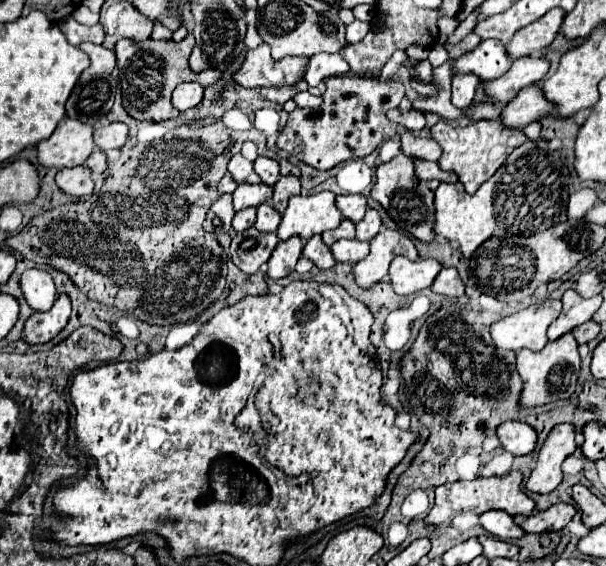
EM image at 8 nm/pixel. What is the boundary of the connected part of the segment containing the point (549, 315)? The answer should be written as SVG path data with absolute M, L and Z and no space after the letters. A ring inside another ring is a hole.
M545 299L519 313L495 321L489 331L495 347L499 349L543 349L547 345L547 327L559 317L561 301Z

